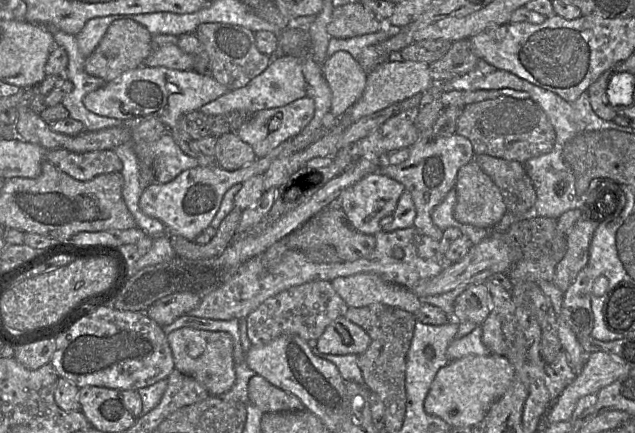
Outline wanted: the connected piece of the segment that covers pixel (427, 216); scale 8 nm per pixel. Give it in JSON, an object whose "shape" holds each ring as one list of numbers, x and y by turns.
{"shape":[[432,129,421,135,419,140,409,148,409,157,398,165,383,165,379,173,395,179,404,185,413,199,416,216,414,226,423,234,440,242,443,231,434,225,431,213,448,192,455,187,459,169,473,161,475,152,471,142,464,136,434,136]]}

